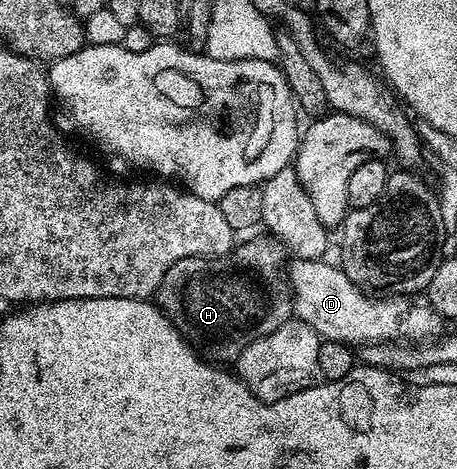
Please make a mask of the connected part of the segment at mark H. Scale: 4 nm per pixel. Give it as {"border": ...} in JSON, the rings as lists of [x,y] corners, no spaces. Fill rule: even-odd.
{"border":[[[253,237],[236,246],[228,257],[188,257],[179,259],[163,275],[155,294],[155,303],[178,329],[210,362],[233,363],[255,339],[271,335],[294,316],[293,291],[287,280],[287,250],[276,237]]]}

